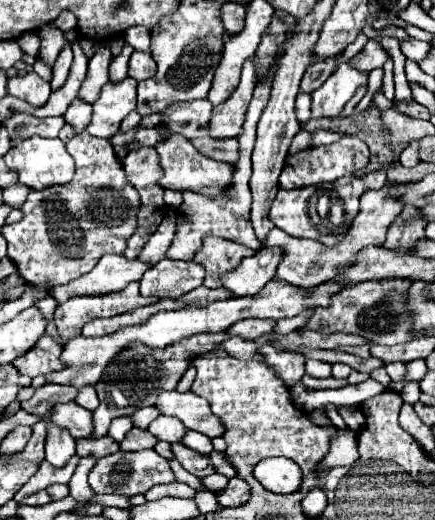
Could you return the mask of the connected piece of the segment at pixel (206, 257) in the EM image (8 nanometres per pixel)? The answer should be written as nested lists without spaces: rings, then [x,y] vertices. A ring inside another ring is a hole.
[[[206,236],[202,240],[202,248],[194,256],[194,260],[206,268],[204,286],[220,288],[220,280],[218,280],[220,274],[236,268],[236,264],[240,264],[242,258],[252,256],[252,254],[254,254],[252,248],[246,248],[232,240]]]

